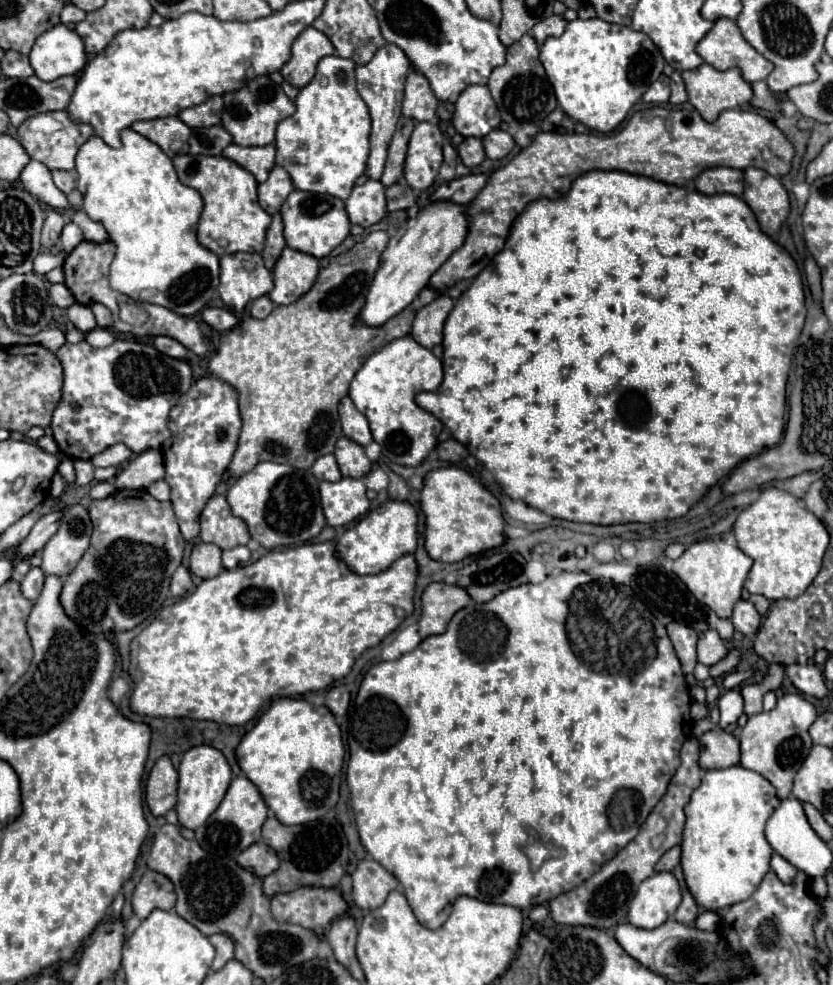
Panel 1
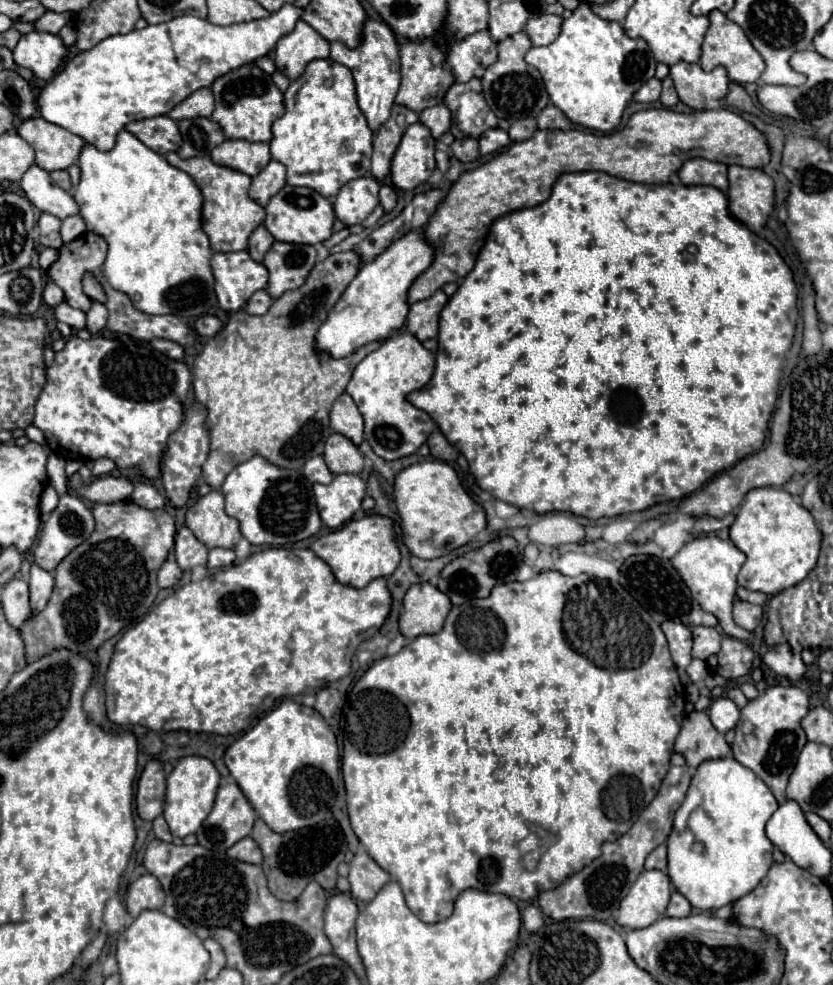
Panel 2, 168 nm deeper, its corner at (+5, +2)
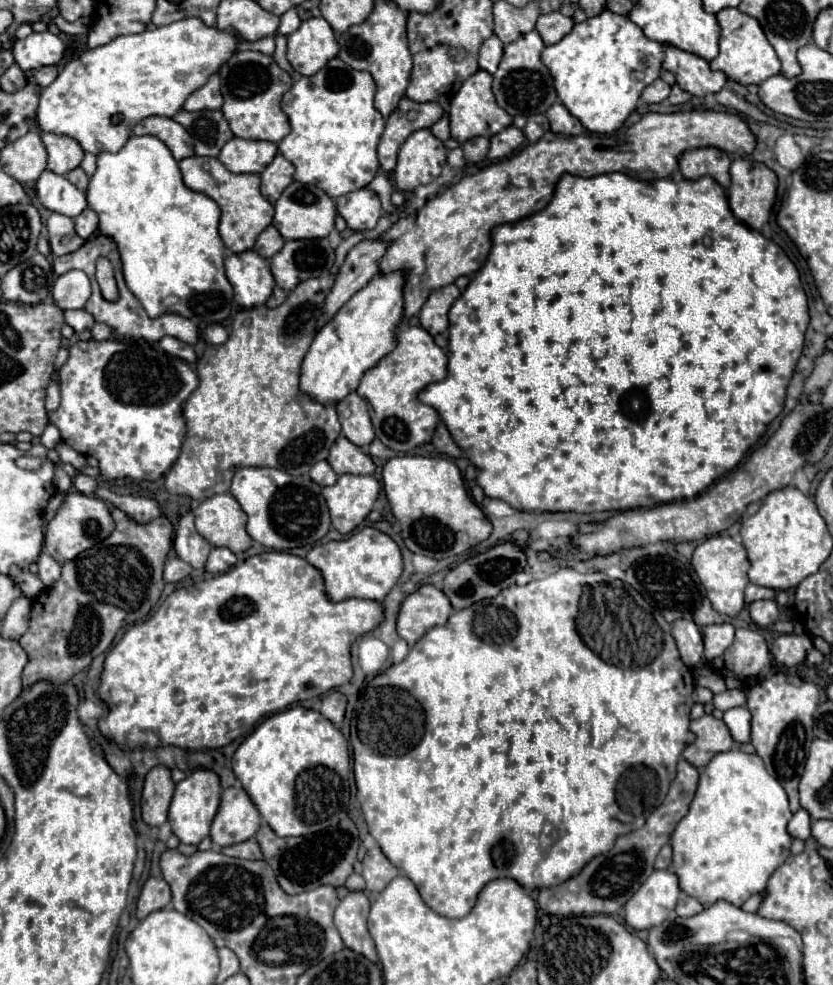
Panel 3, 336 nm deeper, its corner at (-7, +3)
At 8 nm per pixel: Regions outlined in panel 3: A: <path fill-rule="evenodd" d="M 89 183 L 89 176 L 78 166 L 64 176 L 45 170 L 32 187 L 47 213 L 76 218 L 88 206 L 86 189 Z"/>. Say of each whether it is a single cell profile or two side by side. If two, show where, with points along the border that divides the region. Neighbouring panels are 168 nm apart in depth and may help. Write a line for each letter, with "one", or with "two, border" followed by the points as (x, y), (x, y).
A: two, border (63, 176), (74, 184), (85, 192)

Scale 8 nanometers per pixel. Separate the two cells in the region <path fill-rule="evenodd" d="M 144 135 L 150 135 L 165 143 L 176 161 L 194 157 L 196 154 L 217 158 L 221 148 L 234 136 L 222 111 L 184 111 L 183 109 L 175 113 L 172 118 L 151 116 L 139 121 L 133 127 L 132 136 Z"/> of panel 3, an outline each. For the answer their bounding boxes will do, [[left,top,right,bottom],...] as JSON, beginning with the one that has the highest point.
[[172,110,234,158],[132,116,196,161]]

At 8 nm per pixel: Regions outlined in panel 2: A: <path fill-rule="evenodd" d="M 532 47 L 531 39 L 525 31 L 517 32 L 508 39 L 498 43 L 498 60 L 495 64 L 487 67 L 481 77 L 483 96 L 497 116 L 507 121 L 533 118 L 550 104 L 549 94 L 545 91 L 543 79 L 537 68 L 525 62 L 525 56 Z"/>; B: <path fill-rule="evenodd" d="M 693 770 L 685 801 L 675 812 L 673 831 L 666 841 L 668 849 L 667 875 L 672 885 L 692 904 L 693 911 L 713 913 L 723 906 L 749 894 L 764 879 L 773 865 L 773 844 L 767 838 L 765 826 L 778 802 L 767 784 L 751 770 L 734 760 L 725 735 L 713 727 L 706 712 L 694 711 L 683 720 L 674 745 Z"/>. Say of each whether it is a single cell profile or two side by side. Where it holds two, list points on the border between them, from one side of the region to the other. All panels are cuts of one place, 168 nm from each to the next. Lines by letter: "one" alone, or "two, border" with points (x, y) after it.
A: one
B: two, border (730, 756), (707, 759), (693, 770)

